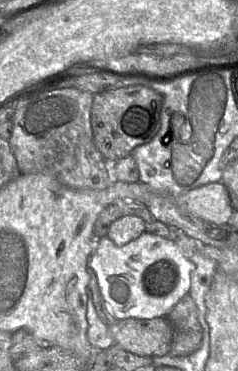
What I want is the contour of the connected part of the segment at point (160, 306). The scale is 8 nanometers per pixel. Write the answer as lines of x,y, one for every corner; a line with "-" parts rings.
144,232
140,237
122,247
117,247
108,237
95,238
95,250
91,257
90,267
97,277
108,311
116,320
166,317
169,311
189,294
191,288
192,263
190,260
175,242
148,232

